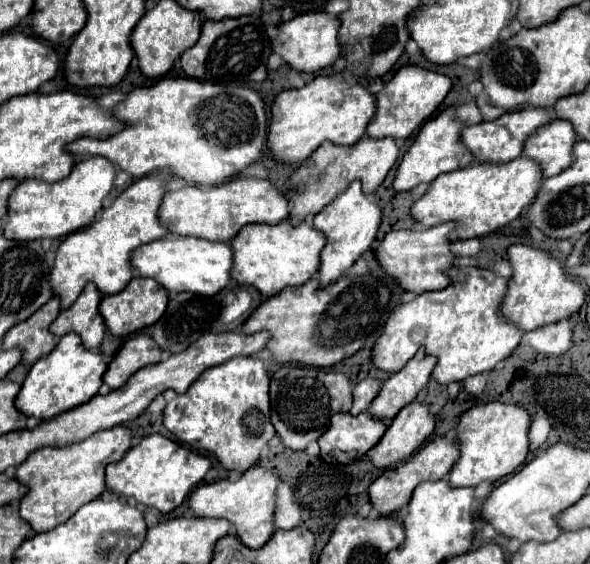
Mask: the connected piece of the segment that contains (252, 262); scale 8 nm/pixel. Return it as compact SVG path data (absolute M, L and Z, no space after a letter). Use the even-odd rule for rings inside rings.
M282 221L280 225L246 225L232 241L232 277L240 285L256 287L264 297L272 297L286 287L300 287L310 281L320 269L324 245L324 233L316 231L316 227L306 221L298 225L292 225L290 221Z

